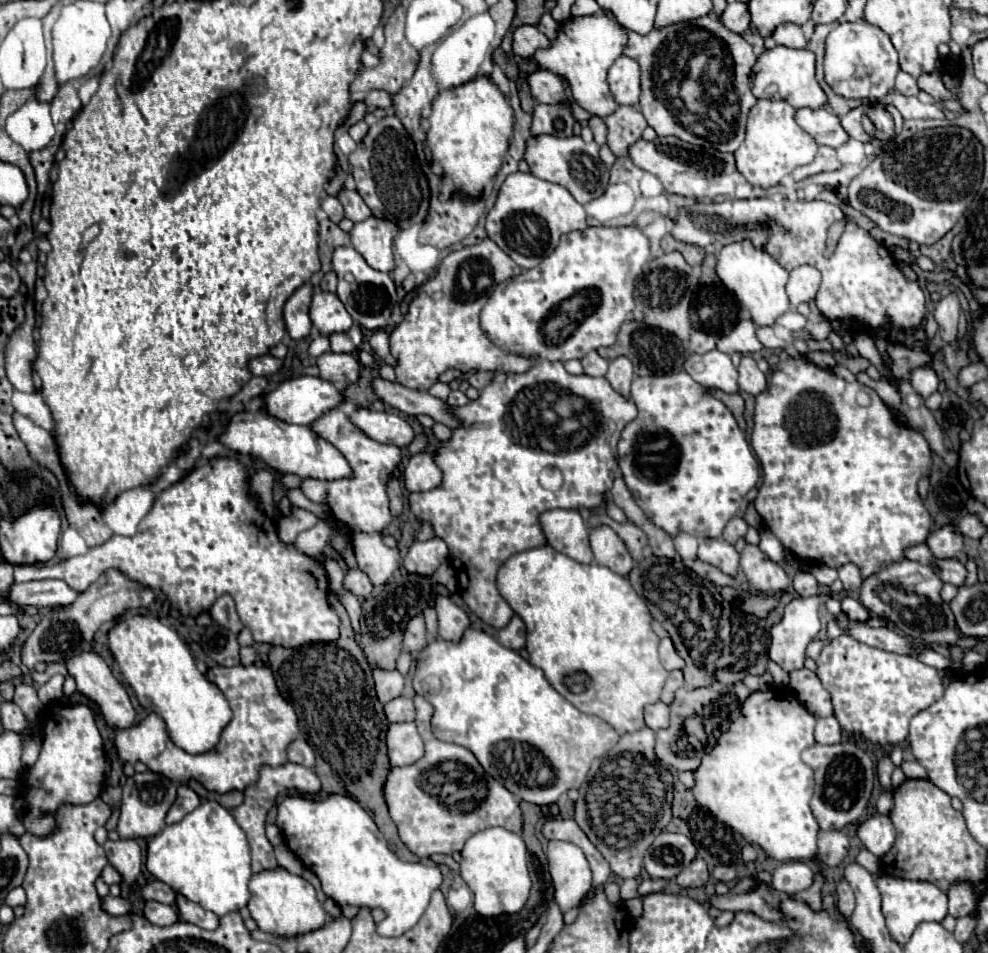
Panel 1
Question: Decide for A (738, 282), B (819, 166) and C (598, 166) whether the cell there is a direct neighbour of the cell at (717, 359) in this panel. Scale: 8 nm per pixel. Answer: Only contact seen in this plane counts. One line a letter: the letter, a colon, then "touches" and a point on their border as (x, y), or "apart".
A: apart
B: apart
C: apart

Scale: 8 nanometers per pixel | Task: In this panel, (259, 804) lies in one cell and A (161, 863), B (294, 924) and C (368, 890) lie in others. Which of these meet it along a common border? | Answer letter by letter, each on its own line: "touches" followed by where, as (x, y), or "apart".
A: touches (245, 837)
B: touches (265, 868)
C: touches (299, 792)

